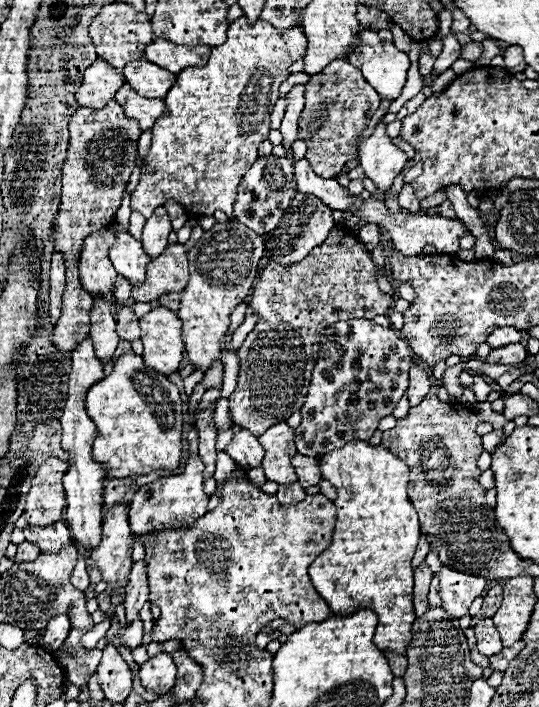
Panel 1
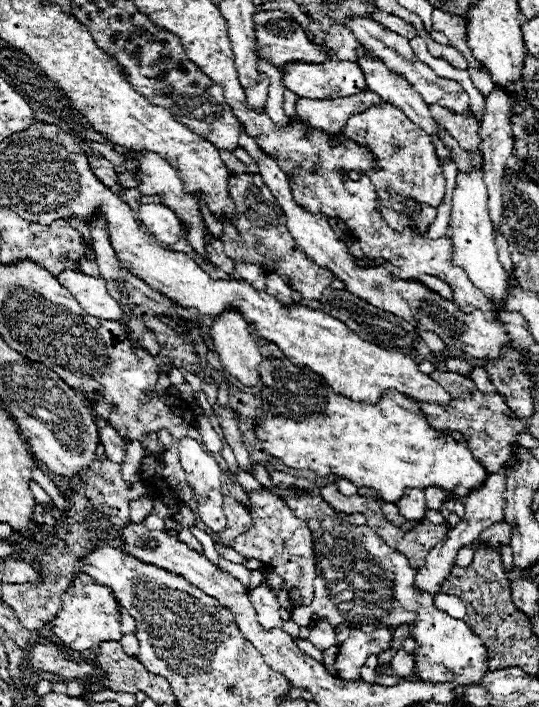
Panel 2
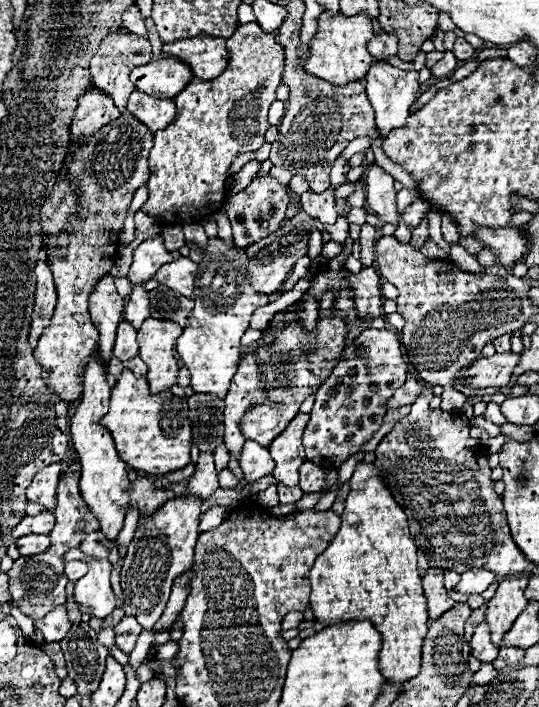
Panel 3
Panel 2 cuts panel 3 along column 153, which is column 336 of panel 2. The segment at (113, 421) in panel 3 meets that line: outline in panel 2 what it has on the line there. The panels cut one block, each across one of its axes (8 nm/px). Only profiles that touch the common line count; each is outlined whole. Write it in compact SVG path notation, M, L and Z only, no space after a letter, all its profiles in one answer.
M262 344L260 354L262 366L258 366L258 370L262 382L262 416L254 420L254 434L262 448L270 456L278 458L284 466L296 470L312 470L318 476L338 474L354 482L358 488L376 488L382 494L384 502L398 502L406 488L440 486L446 490L446 494L456 492L458 496L466 496L484 484L486 470L478 466L470 454L468 442L456 442L448 434L432 430L418 402L410 400L408 396L396 390L386 390L386 394L382 394L380 402L376 404L354 402L350 398L334 394L322 376L292 364L276 344Z

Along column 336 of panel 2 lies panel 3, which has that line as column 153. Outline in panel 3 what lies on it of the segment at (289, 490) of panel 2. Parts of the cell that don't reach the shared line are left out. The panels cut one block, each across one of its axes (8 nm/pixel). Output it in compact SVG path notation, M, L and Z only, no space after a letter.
M194 496L168 500L162 508L158 508L152 514L152 522L138 526L134 540L128 546L128 554L120 570L122 608L126 614L132 614L144 630L152 630L152 626L162 616L170 598L170 588L174 578L192 568L194 546L200 536L198 530L200 506L202 500Z

